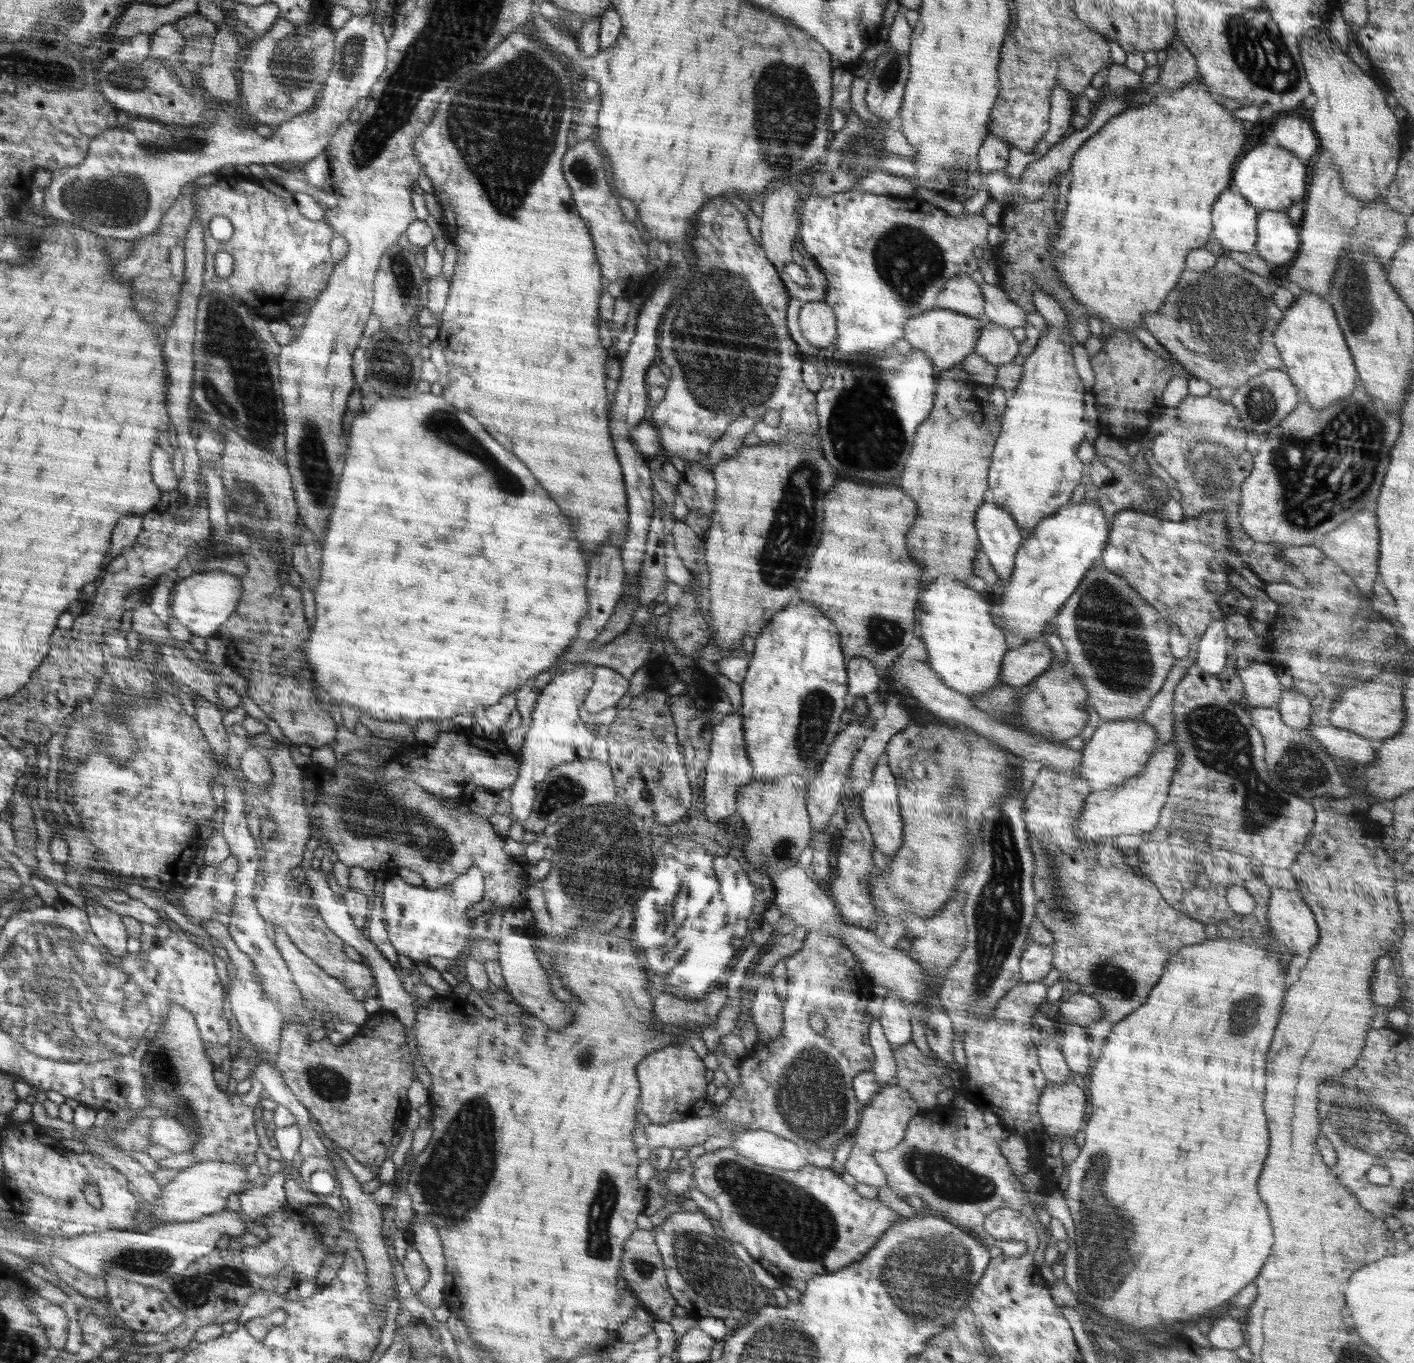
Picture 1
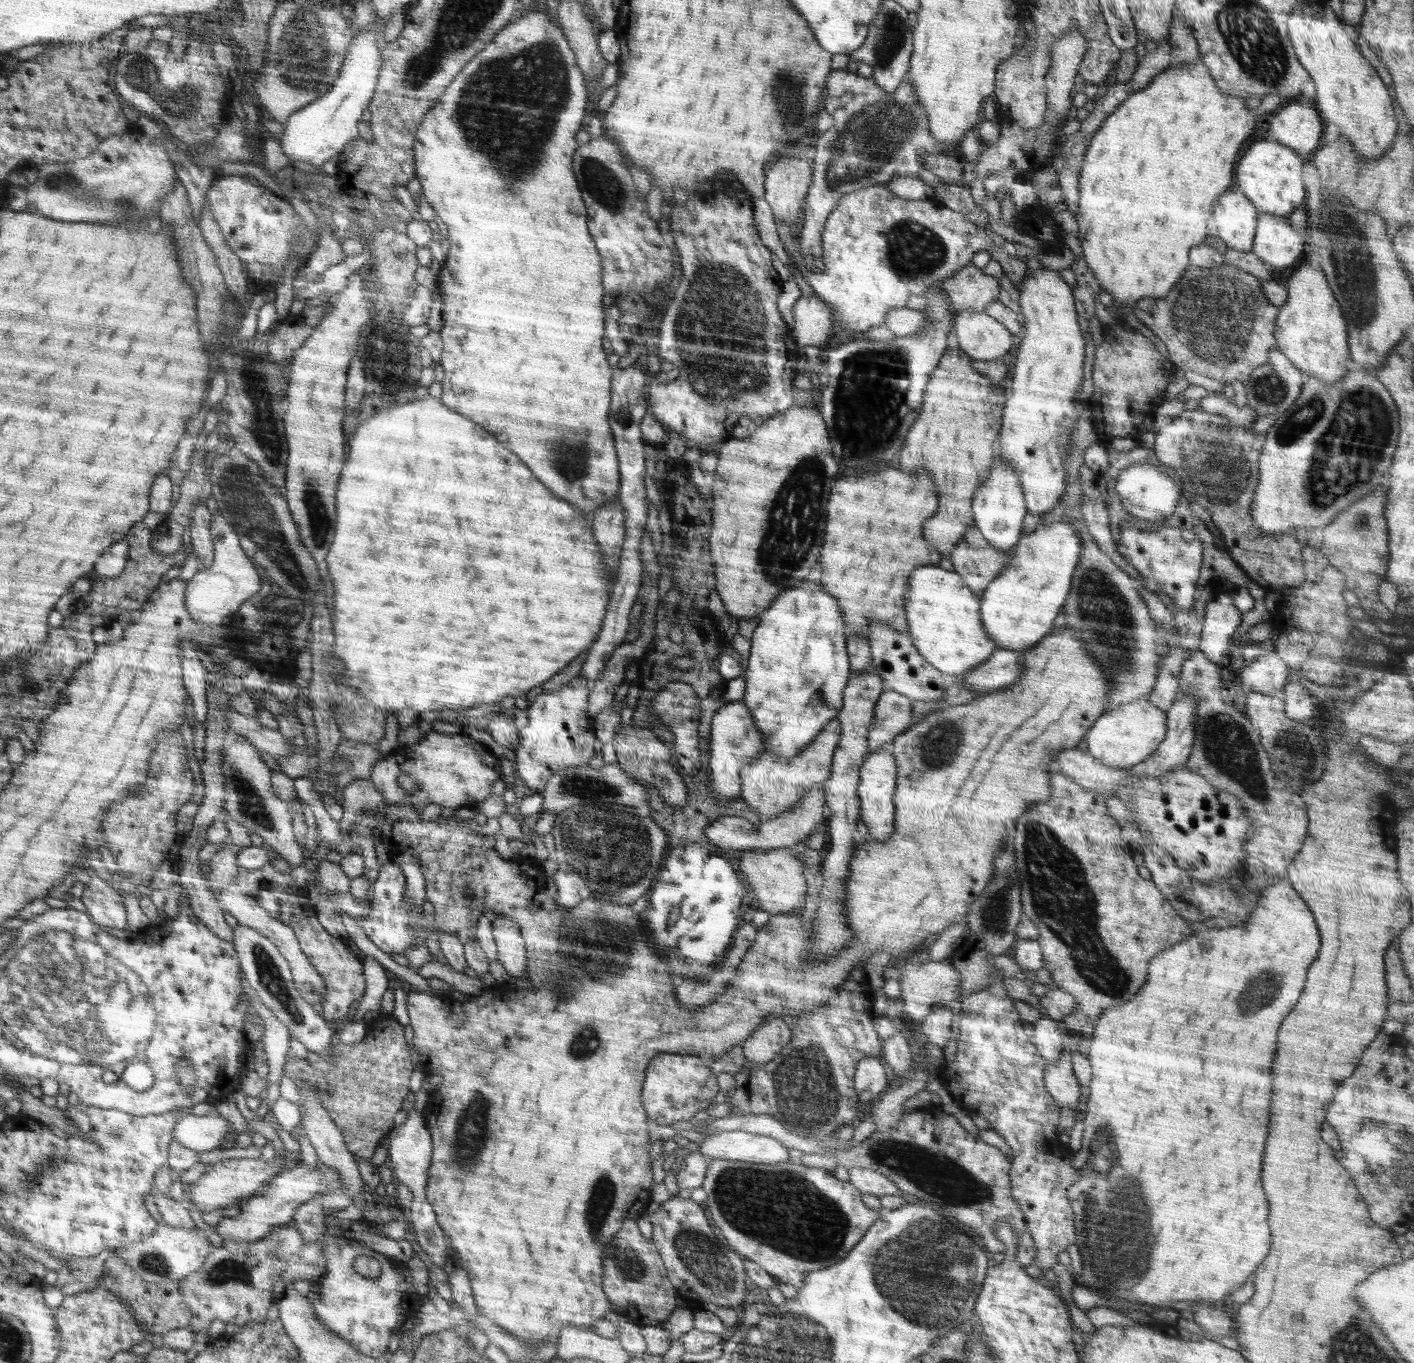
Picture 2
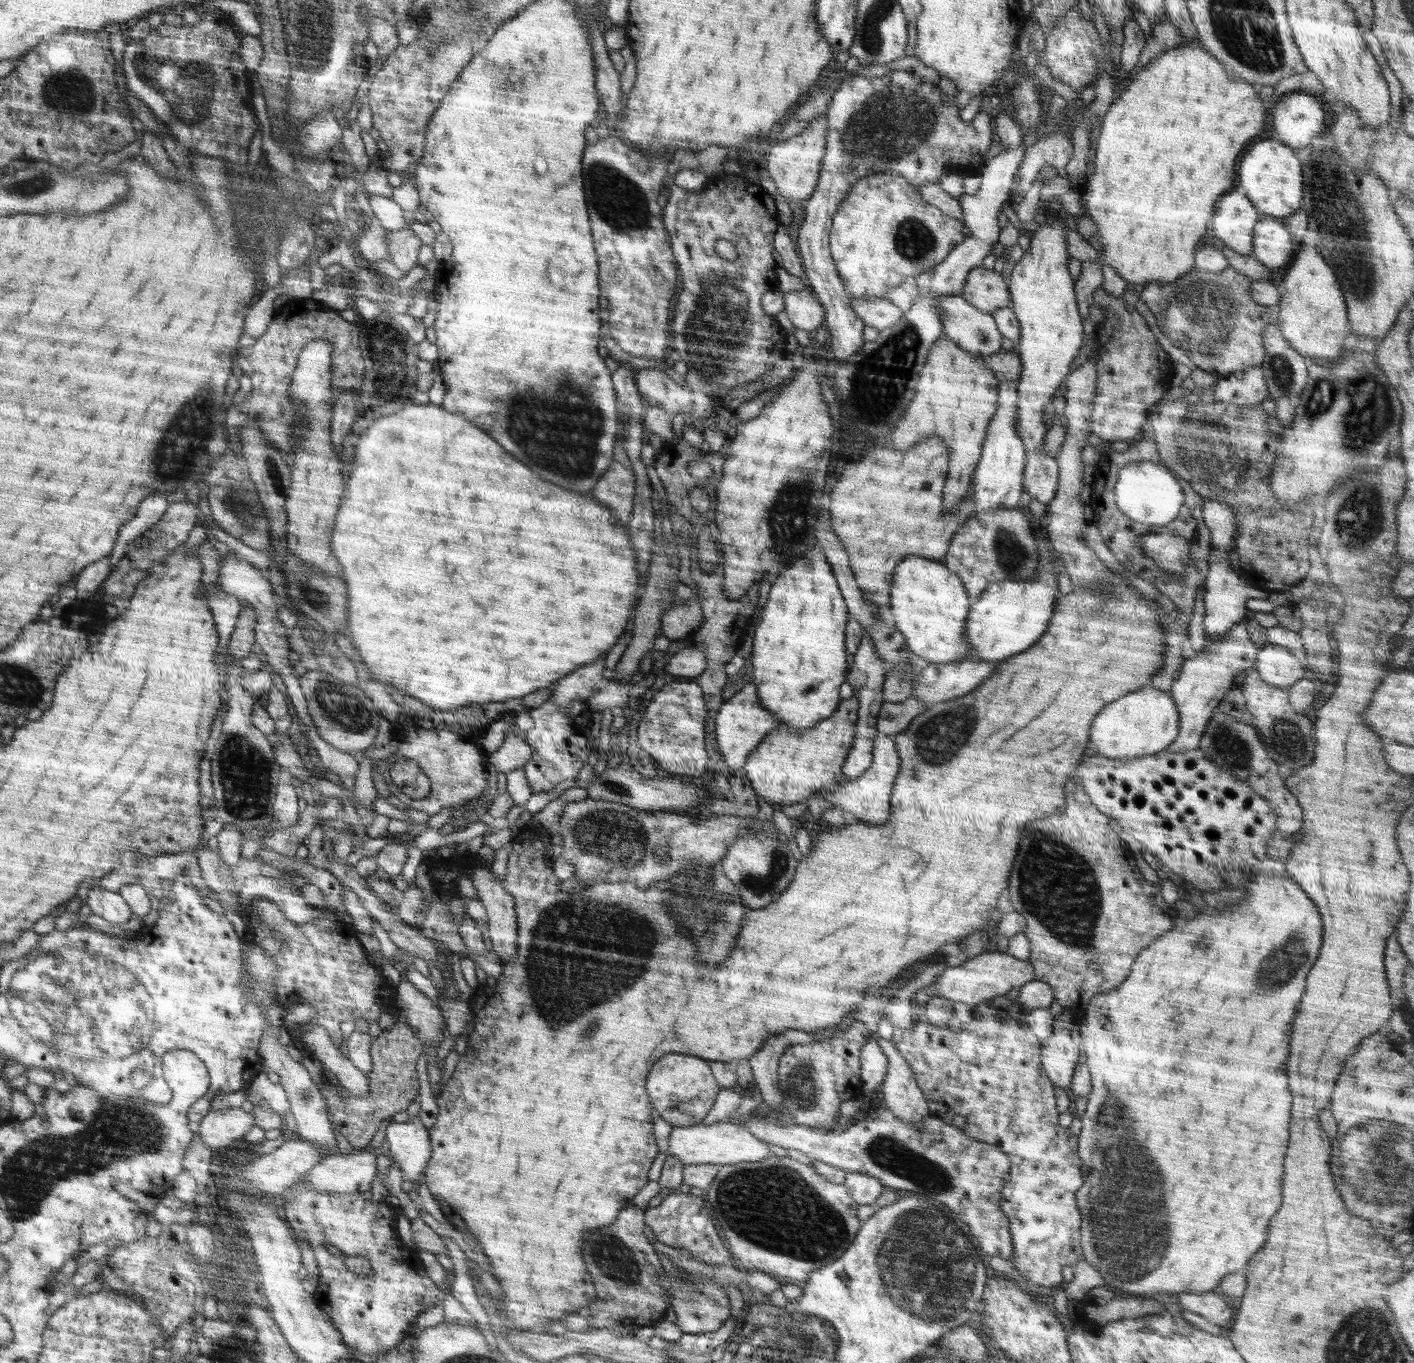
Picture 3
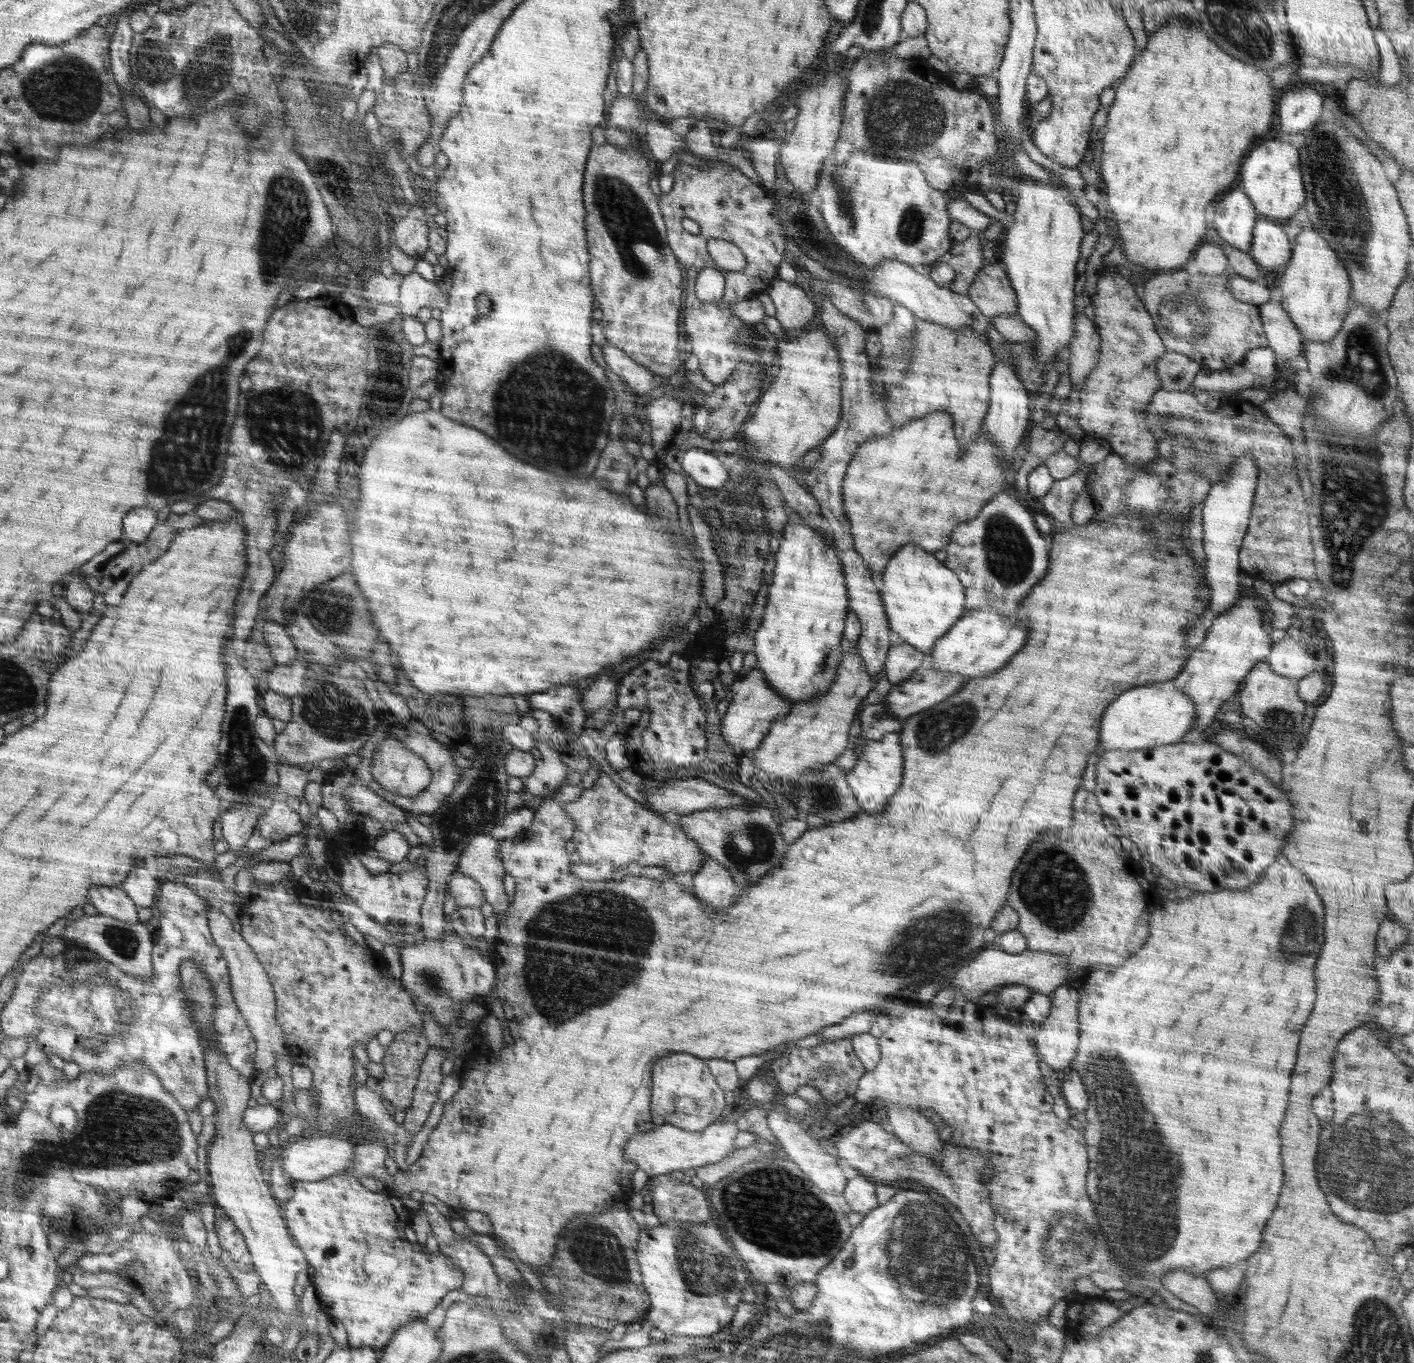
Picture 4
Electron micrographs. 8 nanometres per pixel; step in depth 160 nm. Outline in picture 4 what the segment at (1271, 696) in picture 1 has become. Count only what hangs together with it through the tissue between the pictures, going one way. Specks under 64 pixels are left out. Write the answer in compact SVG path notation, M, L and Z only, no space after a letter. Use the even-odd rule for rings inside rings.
M1284 637L1271 646L1265 661L1276 674L1297 680L1316 670L1315 654L1311 644Z

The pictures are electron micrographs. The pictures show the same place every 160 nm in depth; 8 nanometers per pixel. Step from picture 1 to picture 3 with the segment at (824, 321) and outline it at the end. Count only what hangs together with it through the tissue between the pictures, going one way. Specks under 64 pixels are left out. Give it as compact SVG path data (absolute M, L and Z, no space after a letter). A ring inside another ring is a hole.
M809 289L785 292L783 311L788 315L788 320L794 328L808 332L818 329L825 317L824 307Z

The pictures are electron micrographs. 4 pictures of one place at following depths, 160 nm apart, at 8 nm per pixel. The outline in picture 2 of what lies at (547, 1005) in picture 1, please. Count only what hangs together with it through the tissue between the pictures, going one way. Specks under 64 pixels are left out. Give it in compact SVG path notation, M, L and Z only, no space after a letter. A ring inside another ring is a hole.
M504 915L491 922L492 935L497 947L497 956L509 976L526 978L528 948L525 947L521 928Z

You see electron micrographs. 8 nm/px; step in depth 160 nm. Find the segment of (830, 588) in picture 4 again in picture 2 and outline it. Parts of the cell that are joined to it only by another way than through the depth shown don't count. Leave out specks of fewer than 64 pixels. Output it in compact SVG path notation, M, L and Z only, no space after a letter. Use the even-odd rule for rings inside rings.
M804 580L794 588L783 590L762 614L751 639L750 657L745 674L745 695L743 701L754 719L758 730L765 738L765 749L777 757L792 758L804 746L818 736L818 733L843 708L843 692L851 675L847 651L845 624L838 600L820 584Z

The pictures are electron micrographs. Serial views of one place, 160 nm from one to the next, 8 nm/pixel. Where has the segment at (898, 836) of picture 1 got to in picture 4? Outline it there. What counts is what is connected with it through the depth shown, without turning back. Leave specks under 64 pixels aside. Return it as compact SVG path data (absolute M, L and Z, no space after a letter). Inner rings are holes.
M889 732L878 740L865 739L865 746L855 766L846 772L848 786L865 812L882 812L892 794L898 792L903 779L904 757L901 747L898 732Z

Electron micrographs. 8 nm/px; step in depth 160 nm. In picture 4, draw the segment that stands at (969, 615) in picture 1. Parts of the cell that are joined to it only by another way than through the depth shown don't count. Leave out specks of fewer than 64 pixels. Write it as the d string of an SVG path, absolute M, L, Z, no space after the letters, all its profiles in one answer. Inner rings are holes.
M906 544L892 555L892 559L882 571L878 580L881 599L885 606L889 629L895 640L902 641L924 654L929 654L935 642L946 634L955 622L962 617L965 607L965 590L953 570L938 562L933 553L920 548L918 544Z

